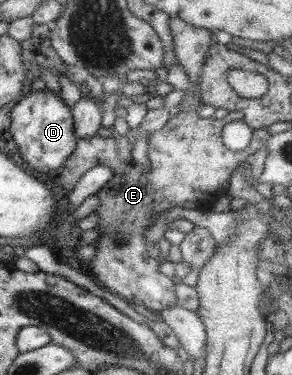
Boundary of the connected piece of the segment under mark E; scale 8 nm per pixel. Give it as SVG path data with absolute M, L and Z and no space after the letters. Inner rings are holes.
M176 16L169 19L169 25L171 33L173 34L176 60L182 64L184 72L186 72L190 82L192 82L192 88L190 91L185 91L185 97L179 104L181 106L180 112L175 117L169 119L167 125L149 136L150 166L143 167L133 159L123 161L118 155L118 144L116 144L114 139L111 136L102 137L96 134L88 138L77 139L77 147L66 161L66 164L58 172L60 176L57 177L58 184L69 195L90 168L94 168L94 166L107 166L112 170L113 177L96 194L93 194L96 198L100 198L100 206L93 212L98 215L97 226L101 230L101 235L97 237L97 241L95 240L96 256L92 260L92 272L94 272L96 280L102 286L108 286L110 292L116 292L116 296L128 299L135 305L138 304L138 306L143 306L157 313L162 309L176 306L178 300L175 294L174 282L168 276L161 274L159 270L160 263L148 255L148 246L146 245L144 232L153 224L153 216L170 210L174 206L191 210L202 210L208 204L212 206L217 201L216 198L223 196L228 190L228 180L230 180L234 170L246 160L251 160L251 156L256 150L265 147L268 139L271 137L267 129L253 130L250 149L246 150L246 152L234 152L226 148L226 145L221 139L222 125L236 120L242 121L243 114L240 111L230 111L223 117L222 121L216 118L202 120L201 116L198 115L198 106L202 104L199 99L199 95L201 96L199 82L205 64L204 58L207 57L210 45L213 43L210 35L211 30L196 28Z

